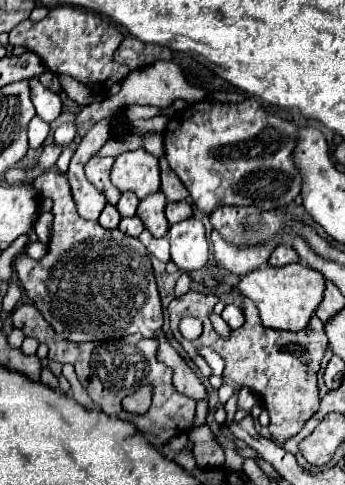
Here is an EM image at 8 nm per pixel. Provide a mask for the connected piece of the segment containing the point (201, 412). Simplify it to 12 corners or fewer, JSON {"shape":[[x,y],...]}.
{"shape":[[198,401],[190,429],[205,424],[208,403]]}

